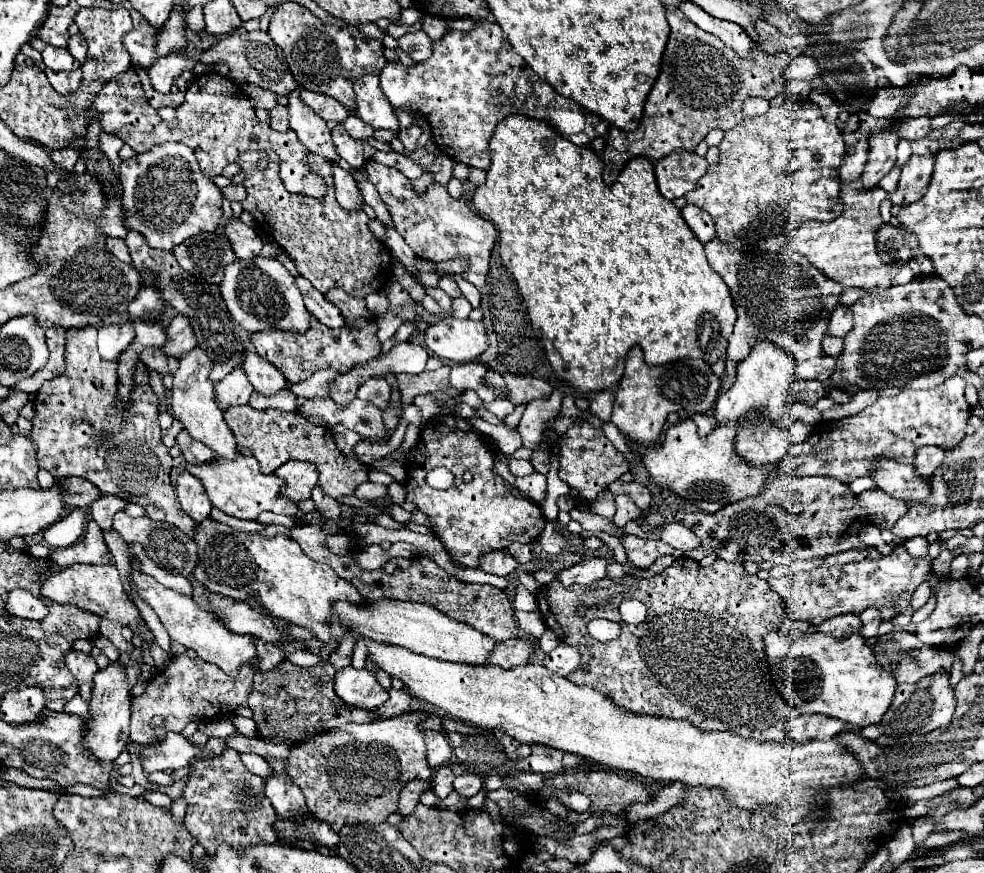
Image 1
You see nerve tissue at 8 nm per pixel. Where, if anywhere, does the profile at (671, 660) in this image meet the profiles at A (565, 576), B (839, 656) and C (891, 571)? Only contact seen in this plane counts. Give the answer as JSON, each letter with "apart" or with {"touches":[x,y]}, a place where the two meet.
{"A":{"touches":[571,585]},"B":{"touches":[771,675]},"C":{"touches":[778,595]}}

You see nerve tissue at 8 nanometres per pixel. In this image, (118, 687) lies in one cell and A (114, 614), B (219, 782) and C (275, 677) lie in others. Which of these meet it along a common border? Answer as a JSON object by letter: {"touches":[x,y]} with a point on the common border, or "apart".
{"A":"apart","B":"apart","C":"apart"}

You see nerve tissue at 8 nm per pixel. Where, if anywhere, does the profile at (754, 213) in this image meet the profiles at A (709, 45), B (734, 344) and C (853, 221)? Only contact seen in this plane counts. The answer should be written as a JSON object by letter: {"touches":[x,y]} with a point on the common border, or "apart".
{"A":{"touches":[734,126]},"B":{"touches":[746,251]},"C":{"touches":[823,221]}}

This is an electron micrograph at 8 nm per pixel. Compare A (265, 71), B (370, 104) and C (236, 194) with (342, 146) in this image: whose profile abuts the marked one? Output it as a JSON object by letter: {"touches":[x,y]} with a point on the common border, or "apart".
{"A":"apart","B":"apart","C":"apart"}

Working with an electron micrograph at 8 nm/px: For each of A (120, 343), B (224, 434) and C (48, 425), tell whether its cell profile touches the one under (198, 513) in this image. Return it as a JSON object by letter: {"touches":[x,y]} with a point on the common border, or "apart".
{"A":"apart","B":"apart","C":{"touches":[182,508]}}

